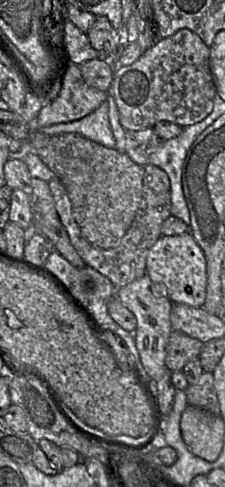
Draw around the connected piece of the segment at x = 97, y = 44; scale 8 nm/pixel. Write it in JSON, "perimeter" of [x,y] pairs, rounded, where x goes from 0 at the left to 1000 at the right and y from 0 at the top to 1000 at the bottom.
{"perimeter":[[[467,33],[431,35],[387,74],[404,94],[449,111],[436,121],[480,121],[493,111],[533,111],[542,105],[542,70]]]}

